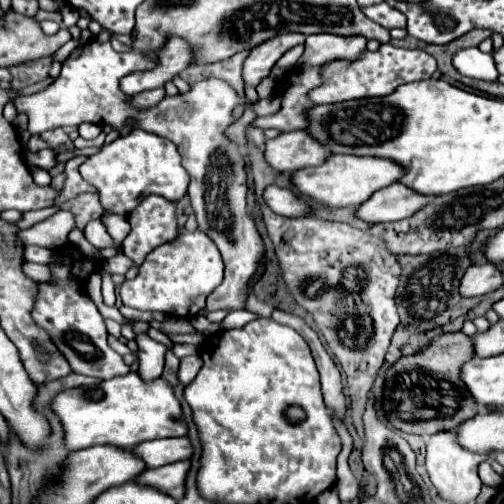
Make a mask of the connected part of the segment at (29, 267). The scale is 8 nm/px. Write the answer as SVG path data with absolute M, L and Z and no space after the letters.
M26 262L26 264L24 264L24 272L26 272L32 280L36 280L36 282L54 282L52 272L50 272L50 268L48 268L48 266Z

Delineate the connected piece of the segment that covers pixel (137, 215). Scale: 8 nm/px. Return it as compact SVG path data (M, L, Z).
M148 196L134 212L128 214L132 232L124 240L124 254L132 258L136 266L126 272L126 278L136 277L138 266L154 248L176 238L174 210L176 204L164 200L162 196Z

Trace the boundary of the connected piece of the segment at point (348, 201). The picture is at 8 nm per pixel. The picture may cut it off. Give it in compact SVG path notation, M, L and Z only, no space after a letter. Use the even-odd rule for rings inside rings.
M334 154L320 166L298 170L292 176L292 182L294 182L296 192L302 198L306 198L314 204L324 204L328 208L344 208L344 206L364 204L376 190L396 184L404 174L406 174L406 170L388 158Z

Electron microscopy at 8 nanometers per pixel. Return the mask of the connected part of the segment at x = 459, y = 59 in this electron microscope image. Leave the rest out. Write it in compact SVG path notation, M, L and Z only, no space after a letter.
M464 48L452 56L456 70L468 78L494 82L498 78L498 70L494 66L492 54L484 54L478 48Z

